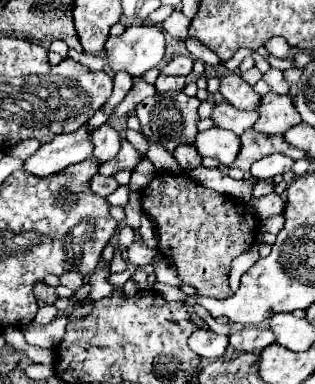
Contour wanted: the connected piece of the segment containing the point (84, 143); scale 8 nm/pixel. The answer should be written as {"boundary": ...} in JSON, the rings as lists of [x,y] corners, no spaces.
{"boundary":[[[80,127],[74,133],[66,133],[56,137],[50,143],[38,147],[38,151],[24,161],[24,169],[36,177],[48,177],[50,173],[58,173],[68,165],[80,163],[92,155],[90,131]]]}

